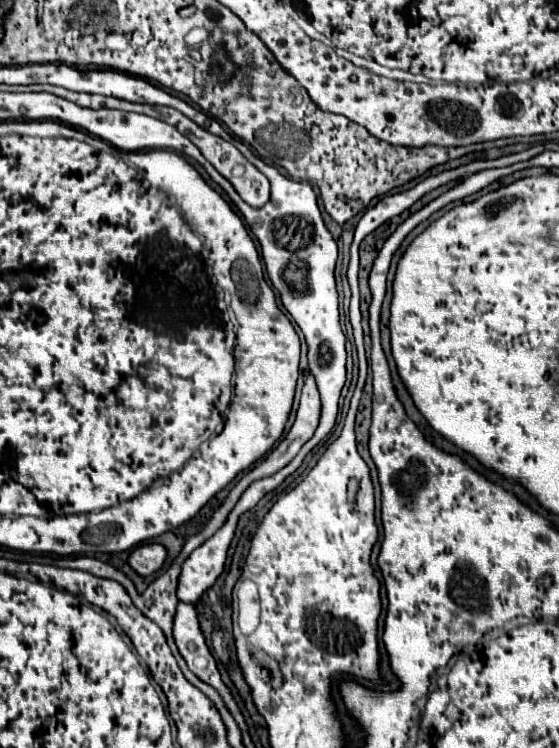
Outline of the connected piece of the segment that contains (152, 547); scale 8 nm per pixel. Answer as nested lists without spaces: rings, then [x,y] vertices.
[[[147,543],[147,545],[137,547],[129,555],[127,563],[131,565],[131,569],[135,573],[139,573],[141,577],[147,577],[147,575],[155,573],[163,565],[165,557],[167,557],[167,551],[165,551],[163,545],[159,545],[159,543]]]

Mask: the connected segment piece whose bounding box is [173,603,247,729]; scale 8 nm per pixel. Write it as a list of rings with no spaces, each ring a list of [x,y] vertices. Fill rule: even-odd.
[[[177,603],[177,615],[173,617],[173,637],[175,643],[179,647],[179,653],[183,655],[183,659],[187,661],[187,667],[207,685],[215,687],[219,691],[219,695],[223,697],[227,709],[231,711],[233,719],[237,721],[239,729],[247,729],[243,715],[237,707],[237,703],[233,701],[229,689],[225,687],[225,683],[221,681],[221,675],[217,671],[215,659],[211,657],[203,633],[199,629],[199,621],[197,621],[197,613],[195,607],[191,603]]]

